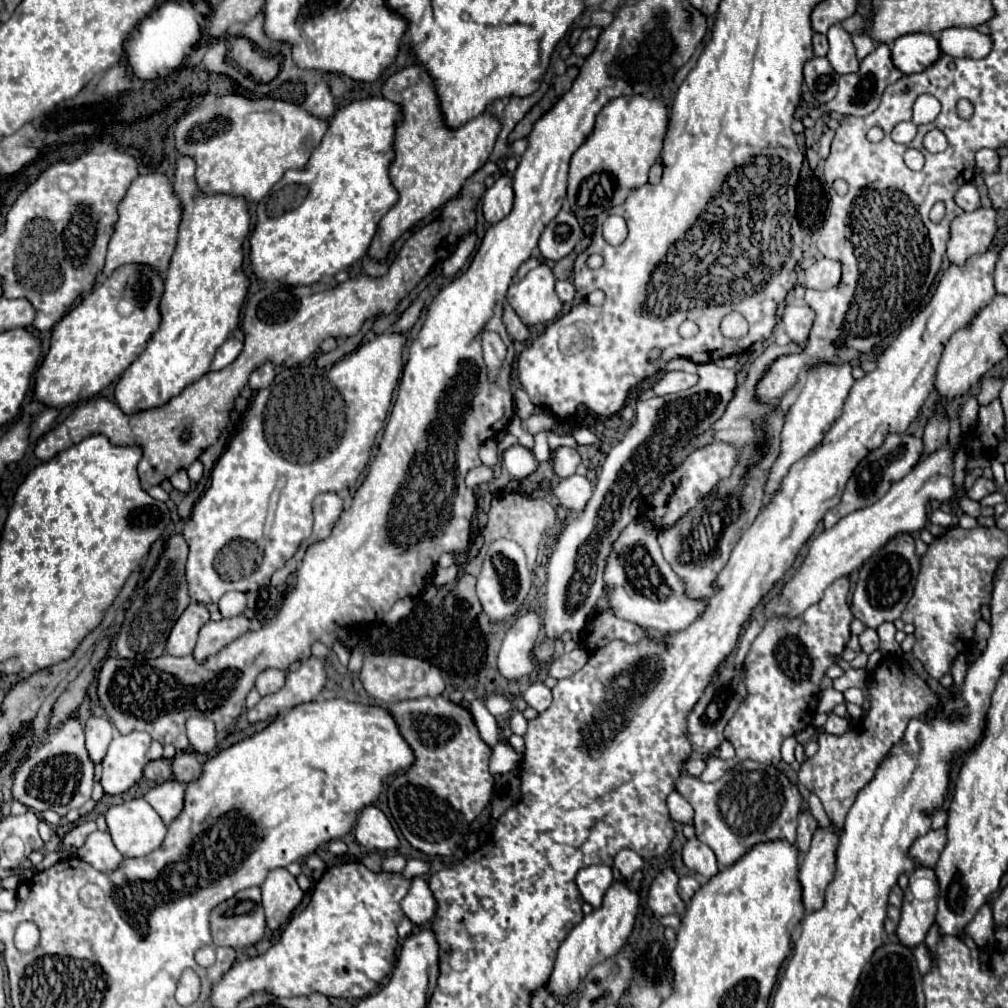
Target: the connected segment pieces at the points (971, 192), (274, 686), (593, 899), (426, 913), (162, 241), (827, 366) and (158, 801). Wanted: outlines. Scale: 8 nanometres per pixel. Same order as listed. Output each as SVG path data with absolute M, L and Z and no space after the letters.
M973 183L961 185L961 187L957 189L957 193L955 193L953 199L955 199L955 203L957 203L963 211L975 211L977 207L981 207L981 203L979 203L979 193L977 193L977 189L975 189Z
M265 669L257 677L255 689L259 691L259 695L271 695L285 685L285 677L287 677L287 673L281 671L281 669Z
M591 865L581 869L577 875L577 887L583 899L595 909L601 907L603 895L613 885L613 881L613 869L607 865Z
M413 877L411 889L407 891L407 895L401 901L401 909L403 909L405 917L409 917L411 923L417 927L423 927L433 919L437 903L423 877Z
M149 173L137 177L127 195L117 207L119 221L115 223L115 231L107 245L105 267L99 273L92 290L95 290L103 279L107 279L115 269L127 263L151 265L155 271L165 273L169 267L169 259L173 255L173 247L177 243L177 229L181 221L181 205L177 203L177 195L173 195L173 185L161 173Z
M819 363L807 371L807 383L797 401L791 405L785 427L781 431L781 455L771 467L769 483L765 487L765 503L769 503L769 499L777 493L779 483L787 475L789 467L805 457L813 447L817 447L817 443L821 443L825 427L829 427L829 423L833 423L833 419L837 419L837 415L841 413L841 403L845 401L845 395L849 395L853 381L855 379L851 375L851 363Z
M165 781L145 793L145 801L159 813L165 825L169 825L183 811L185 783Z

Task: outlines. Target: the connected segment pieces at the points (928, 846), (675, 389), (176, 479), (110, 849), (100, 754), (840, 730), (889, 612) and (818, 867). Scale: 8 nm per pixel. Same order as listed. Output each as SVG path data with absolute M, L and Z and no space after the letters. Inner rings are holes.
M945 827L941 829L933 829L929 833L925 833L923 837L917 837L915 843L909 849L909 855L915 859L917 865L923 867L935 867L943 847L947 843L947 835L945 835Z
M669 371L659 377L659 381L653 385L655 395L669 395L669 393L679 393L689 387L693 387L699 381L697 375L691 373L681 373L681 371Z
M185 469L177 471L175 475L171 475L169 481L171 481L171 485L173 485L177 491L181 491L181 493L189 493L189 489L191 489L191 481L189 481Z
M95 831L87 837L85 845L77 849L75 853L79 859L87 861L89 865L93 865L97 871L101 873L111 873L119 867L119 863L125 859L117 847L111 841L111 835L105 831Z
M91 717L85 725L85 747L89 753L89 759L97 765L103 761L107 747L111 743L113 727L105 717Z
M829 713L827 723L823 725L823 731L831 733L831 735L843 735L849 727L851 727L849 719L843 719L843 717L837 717L835 713Z
M907 533L893 537L875 555L869 557L867 563L863 563L851 601L853 615L871 629L877 629L885 621L895 621L901 617L907 605L907 597L911 599L913 595L919 573L919 557L915 553L915 541Z
M831 827L817 829L811 847L799 865L801 899L807 913L819 911L823 907L823 893L833 879L833 855L839 843L839 833Z

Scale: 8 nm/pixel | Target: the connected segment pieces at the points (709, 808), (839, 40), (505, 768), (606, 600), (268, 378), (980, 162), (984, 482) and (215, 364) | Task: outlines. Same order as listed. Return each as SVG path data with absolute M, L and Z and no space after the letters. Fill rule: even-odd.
M741 761L713 783L703 783L699 777L683 773L675 781L675 791L681 793L695 809L697 839L713 849L721 867L733 865L757 843L777 839L795 843L797 815L803 799L797 785L773 765Z
M833 25L829 29L827 37L829 37L827 59L833 65L833 69L841 75L843 73L857 73L859 71L859 59L855 55L851 35L841 25Z
M497 743L493 747L493 755L491 755L491 761L489 761L489 771L491 771L491 775L503 775L503 773L509 773L513 769L519 769L521 761L523 761L523 757L519 753L515 753L511 745Z
M633 519L617 537L611 547L611 555L605 559L603 571L603 595L595 603L595 611L613 611L619 619L627 619L637 623L647 631L673 633L689 627L693 619L705 609L703 601L689 599L685 595L685 587L681 587L681 579L673 575L673 569L663 559L657 535L643 519ZM625 561L627 573L625 573Z
M265 363L257 371L253 371L253 375L249 377L249 387L253 391L257 391L261 387L269 387L269 383L273 383L273 377L275 377L275 367L271 363Z
M981 149L975 155L975 163L977 167L981 167L985 173L993 173L997 171L997 163L999 163L999 155L993 149Z
M979 477L979 479L973 483L973 487L967 491L967 497L973 499L973 501L981 501L985 495L995 493L995 491L997 491L997 487L995 487L995 483L993 483L991 479Z
M227 339L213 355L211 361L211 371L219 371L223 367L227 367L229 363L233 363L233 359L237 359L237 355L241 353L243 343L239 339Z

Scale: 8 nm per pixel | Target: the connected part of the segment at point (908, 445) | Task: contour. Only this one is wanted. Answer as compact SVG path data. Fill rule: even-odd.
M887 435L885 443L871 451L855 469L855 473L851 475L851 479L847 481L847 487L843 491L843 497L839 501L839 505L835 505L833 509L829 509L825 513L823 525L825 529L833 527L839 519L843 519L845 515L859 511L863 507L869 507L873 503L877 503L877 499L881 499L881 495L885 495L885 491L889 491L889 487L893 485L893 481L901 481L921 459L923 453L923 441L915 439L911 435Z

